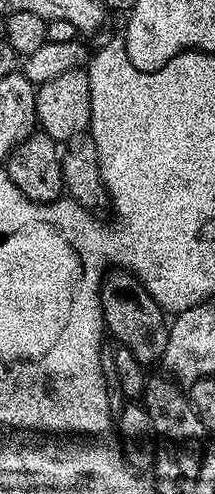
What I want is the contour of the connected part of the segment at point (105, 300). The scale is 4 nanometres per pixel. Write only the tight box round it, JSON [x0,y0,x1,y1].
[100,268,170,364]

